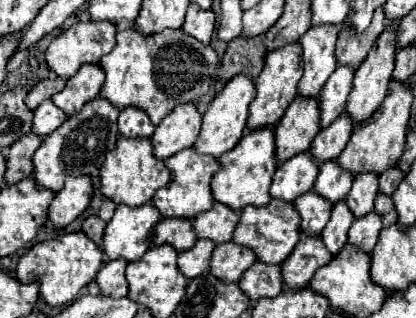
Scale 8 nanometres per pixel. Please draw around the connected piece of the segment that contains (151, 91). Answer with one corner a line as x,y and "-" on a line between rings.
134,27
116,35
116,47
100,59
106,73
100,97
112,101
118,109
128,105
142,107
154,125
158,125
176,105
194,103
204,97
218,77
220,61
212,45
200,45
182,29
164,29
162,33
144,35

